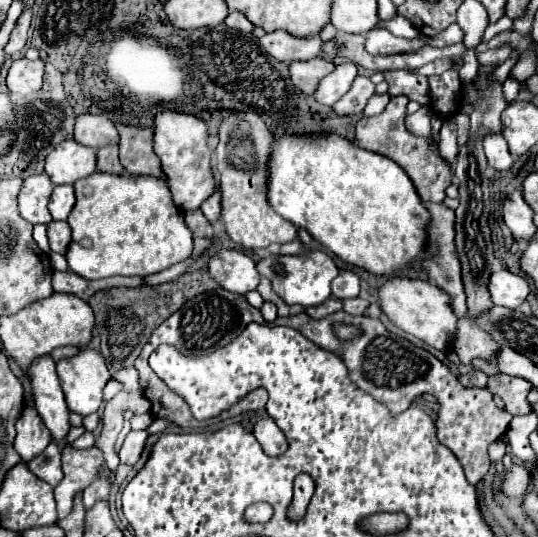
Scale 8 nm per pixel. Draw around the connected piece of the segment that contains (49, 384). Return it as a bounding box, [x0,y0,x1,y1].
[30,356,70,442]

